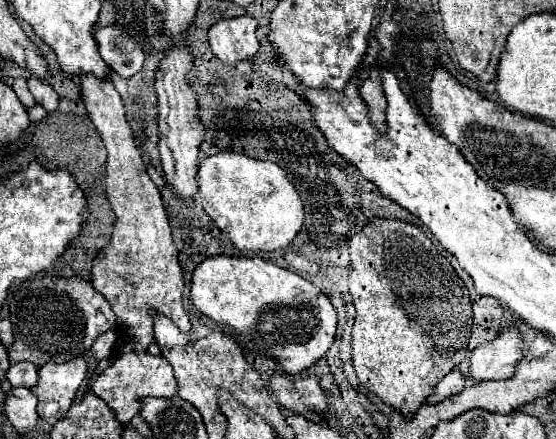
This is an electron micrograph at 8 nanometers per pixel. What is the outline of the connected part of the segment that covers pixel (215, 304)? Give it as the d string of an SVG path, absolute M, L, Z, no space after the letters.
M215 255L201 261L193 271L191 303L197 311L219 325L227 325L243 341L245 349L275 359L287 375L297 375L321 359L331 347L337 331L337 315L329 299L307 279L261 257L229 257Z

